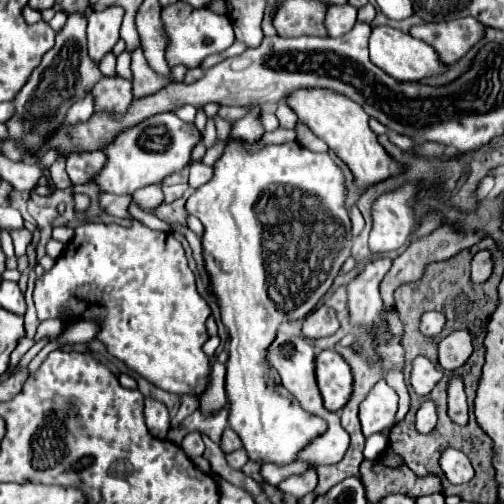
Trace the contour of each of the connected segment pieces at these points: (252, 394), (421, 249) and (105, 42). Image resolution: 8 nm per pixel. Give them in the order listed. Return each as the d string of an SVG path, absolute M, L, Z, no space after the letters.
M250 111L246 117L242 117L242 121L232 125L234 141L228 143L224 155L216 161L214 177L188 197L186 211L188 215L198 217L204 225L202 247L206 269L210 273L210 289L220 305L222 323L230 333L230 357L226 361L228 423L240 435L252 461L288 465L310 439L326 431L326 423L306 413L280 385L276 369L272 369L266 361L266 349L274 341L274 333L282 321L306 317L308 311L312 311L324 297L340 267L350 257L352 235L350 219L344 209L344 177L328 153L312 153L296 141L268 145L254 155L240 147L240 141L256 141L262 137L262 133L258 111Z
M440 227L440 229L436 229L434 233L430 233L428 237L424 237L424 239L420 239L420 241L416 241L416 243L412 243L394 263L392 263L392 269L386 273L386 277L382 279L382 283L380 283L380 295L382 295L382 299L384 299L384 303L386 305L390 305L392 307L392 311L390 311L390 331L388 326L388 307L384 305L384 317L386 317L386 325L382 329L382 333L385 337L400 337L402 335L402 321L398 319L398 315L396 315L396 309L394 309L394 291L402 285L402 283L410 283L410 281L416 281L416 279L420 279L420 275L422 275L422 271L424 271L424 267L428 265L428 263L432 263L432 261L442 261L442 259L448 259L448 257L454 257L456 253L460 253L462 249L466 249L466 247L472 247L474 243L478 243L480 239L484 237L484 233L466 233L466 235L462 235L462 233L454 233L454 231L450 231L448 227Z
M116 5L88 17L88 53L94 61L100 61L120 39L118 31L122 25L122 17L124 9Z

